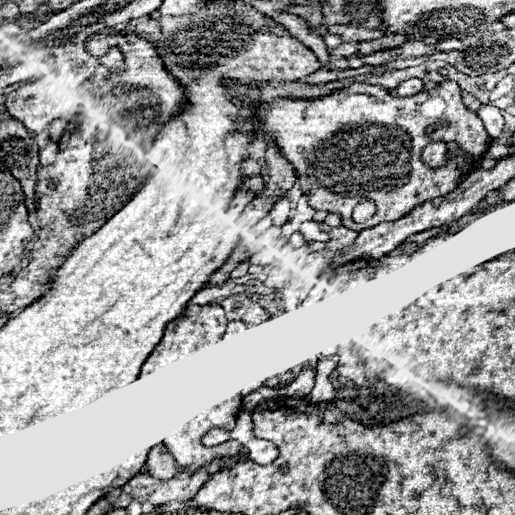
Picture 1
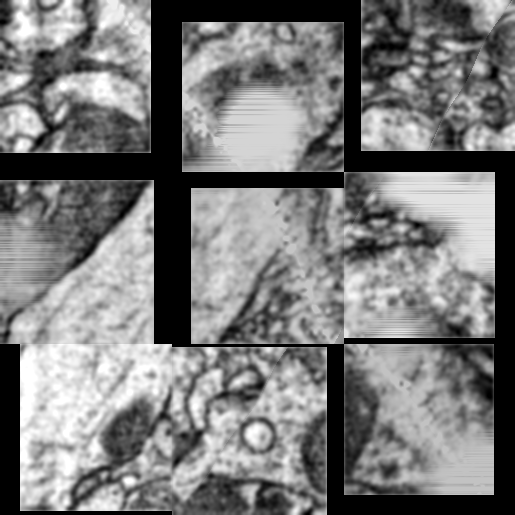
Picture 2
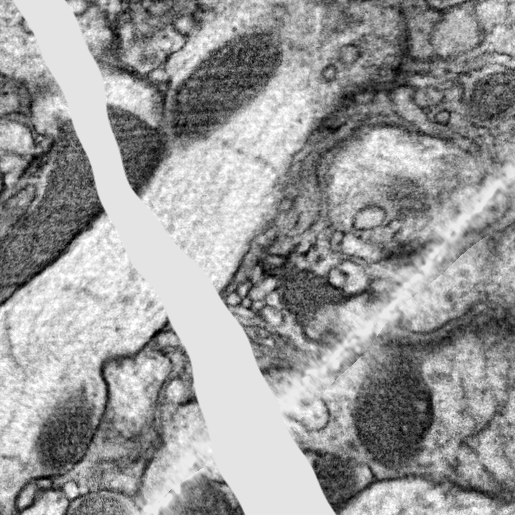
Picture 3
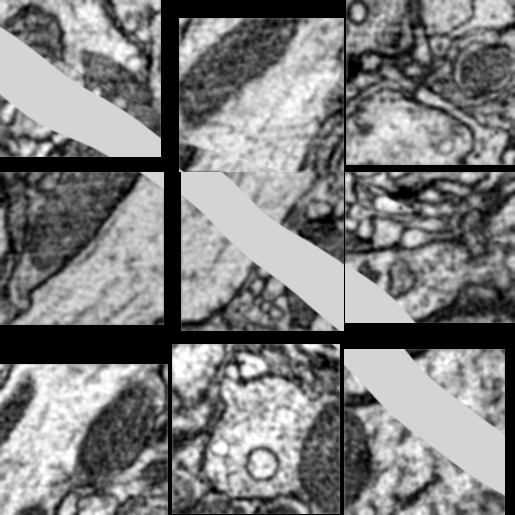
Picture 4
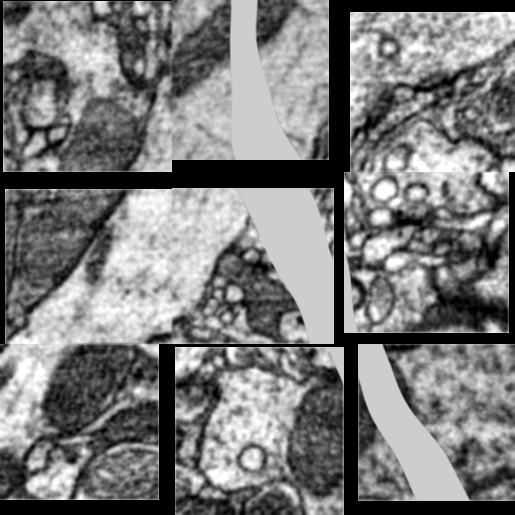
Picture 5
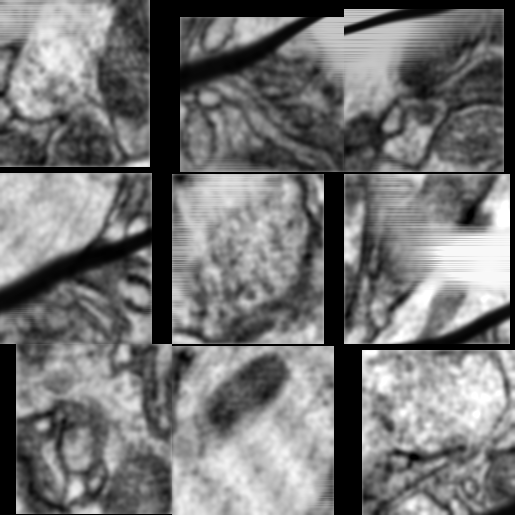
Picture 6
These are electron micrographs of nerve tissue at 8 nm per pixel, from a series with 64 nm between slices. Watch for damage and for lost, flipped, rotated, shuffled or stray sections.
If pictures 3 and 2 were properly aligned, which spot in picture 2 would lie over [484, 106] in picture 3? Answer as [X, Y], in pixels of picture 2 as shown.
[504, 54]

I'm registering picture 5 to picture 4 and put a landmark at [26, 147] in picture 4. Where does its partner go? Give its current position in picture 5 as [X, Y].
[22, 140]

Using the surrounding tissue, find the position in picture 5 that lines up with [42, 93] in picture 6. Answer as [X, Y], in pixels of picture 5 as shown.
[235, 462]

